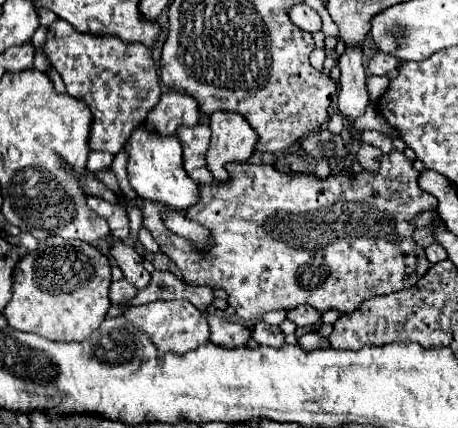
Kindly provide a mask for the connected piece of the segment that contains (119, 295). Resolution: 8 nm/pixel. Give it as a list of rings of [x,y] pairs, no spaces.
[[[125,278],[119,280],[119,282],[113,282],[111,288],[109,288],[109,300],[111,300],[111,304],[121,304],[121,302],[133,298],[135,294],[137,294],[137,288],[131,282],[127,282]]]

